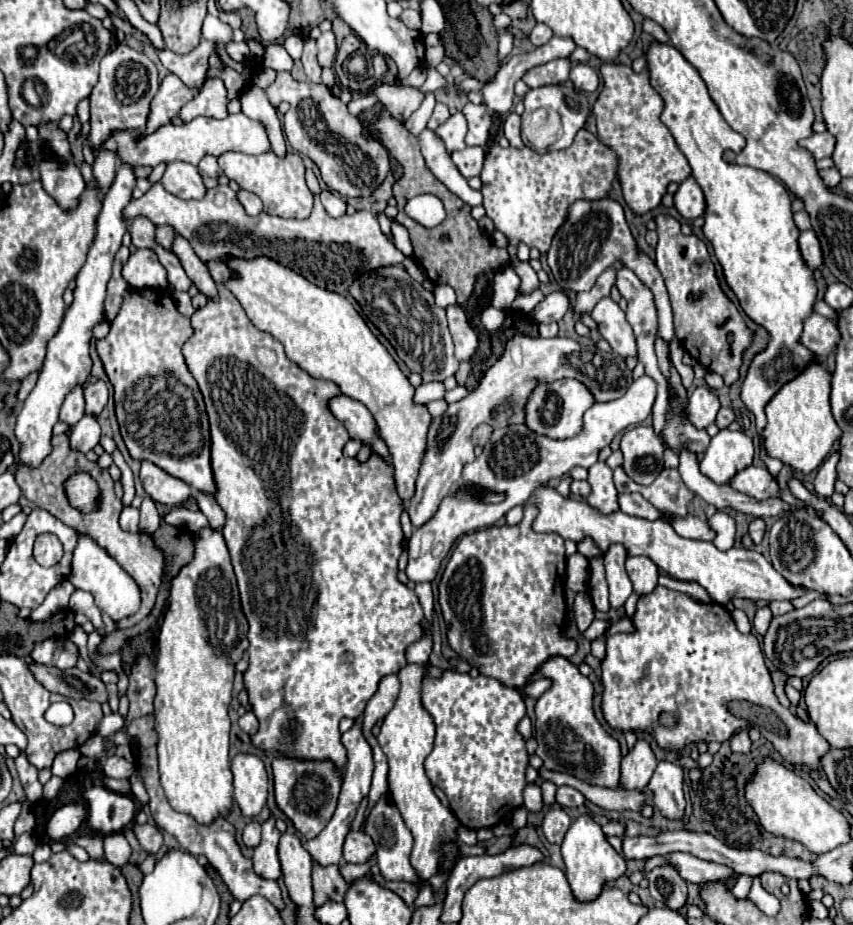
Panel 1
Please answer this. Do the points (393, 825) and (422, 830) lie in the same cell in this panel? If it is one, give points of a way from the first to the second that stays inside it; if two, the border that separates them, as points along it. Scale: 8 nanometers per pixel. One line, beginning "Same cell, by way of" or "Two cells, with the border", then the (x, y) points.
Two cells, with the border (386, 880), (418, 882), (417, 874), (410, 864), (410, 854), (414, 843), (413, 834), (407, 829), (399, 808), (395, 805), (390, 792), (388, 792)

